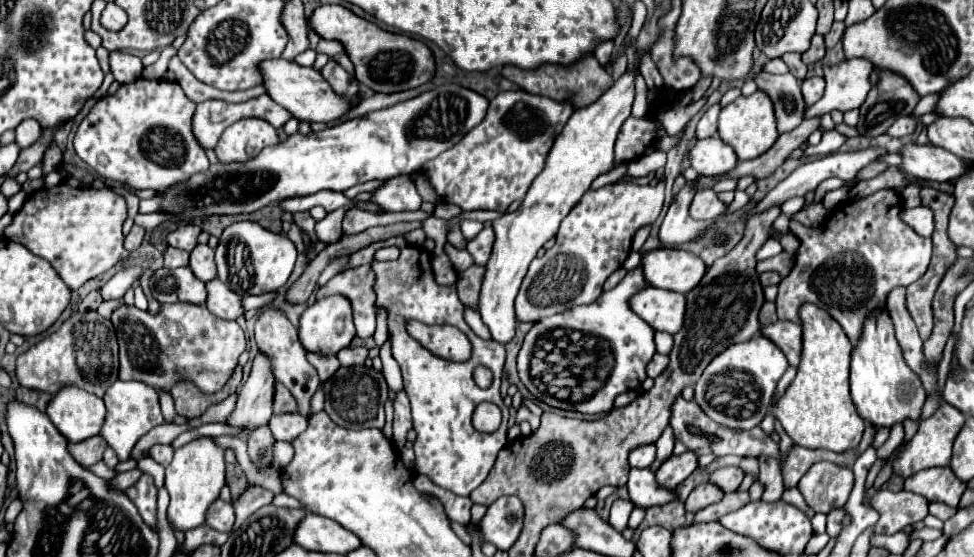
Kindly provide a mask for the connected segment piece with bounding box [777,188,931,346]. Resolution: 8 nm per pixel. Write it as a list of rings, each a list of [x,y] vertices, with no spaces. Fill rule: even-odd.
[[[885,188],[867,198],[837,206],[817,228],[791,222],[789,228],[799,238],[801,246],[795,254],[791,274],[779,284],[779,320],[799,322],[799,306],[811,302],[827,310],[841,324],[851,344],[857,346],[869,312],[885,308],[893,288],[909,286],[919,280],[931,260],[931,238],[923,238],[903,224],[899,212],[899,194]]]

